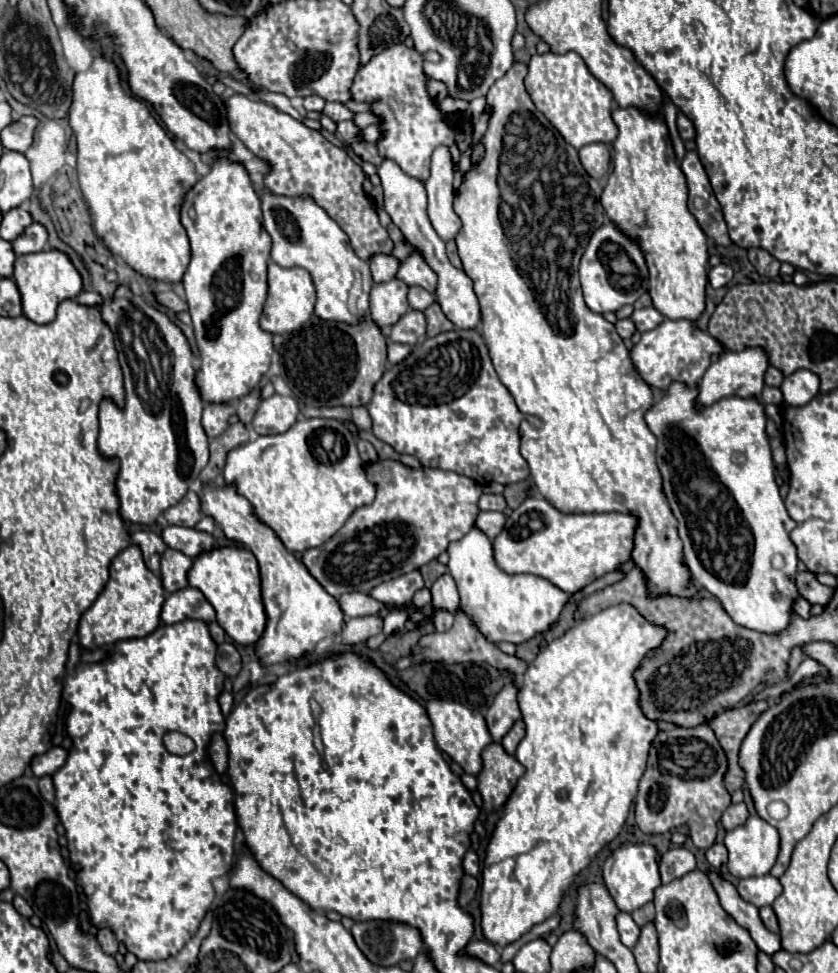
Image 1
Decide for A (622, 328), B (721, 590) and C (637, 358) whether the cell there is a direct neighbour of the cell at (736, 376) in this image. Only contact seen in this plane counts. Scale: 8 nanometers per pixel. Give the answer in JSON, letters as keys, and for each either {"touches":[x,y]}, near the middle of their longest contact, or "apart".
{"A":"apart","B":{"touches":[720,399]},"C":{"touches":[704,374]}}

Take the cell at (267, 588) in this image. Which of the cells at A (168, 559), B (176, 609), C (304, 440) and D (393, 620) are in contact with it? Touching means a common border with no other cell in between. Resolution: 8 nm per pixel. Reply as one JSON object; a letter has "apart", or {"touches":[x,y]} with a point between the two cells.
{"A":"apart","B":"apart","C":{"touches":[260,520]},"D":"apart"}

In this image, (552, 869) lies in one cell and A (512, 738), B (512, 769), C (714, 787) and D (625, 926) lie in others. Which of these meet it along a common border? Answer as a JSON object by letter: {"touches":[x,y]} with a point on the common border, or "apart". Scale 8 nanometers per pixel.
{"A":{"touches":[523,737]},"B":{"touches":[516,780]},"C":{"touches":[645,766]},"D":"apart"}

